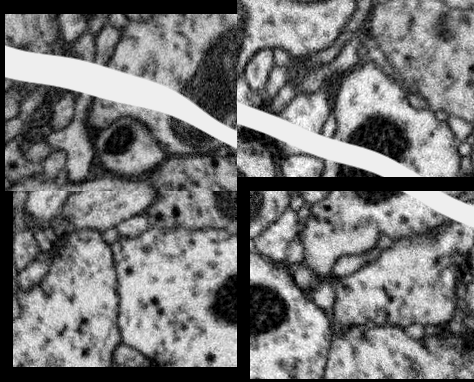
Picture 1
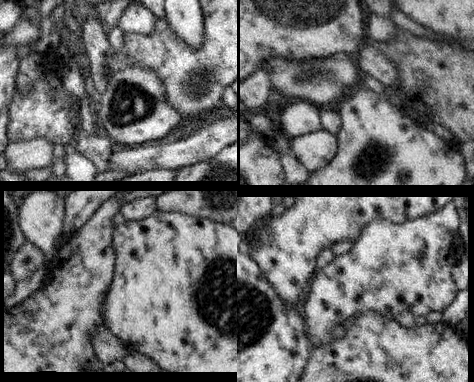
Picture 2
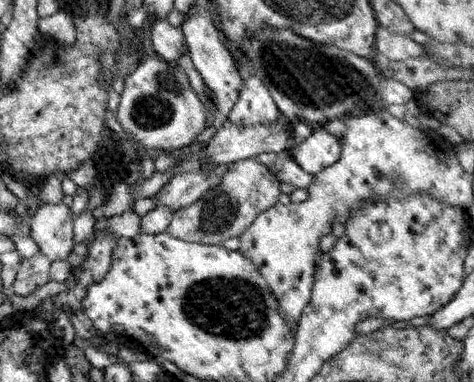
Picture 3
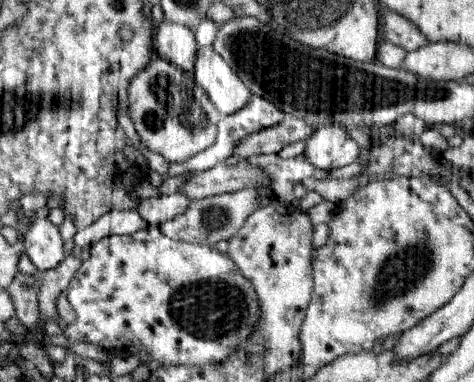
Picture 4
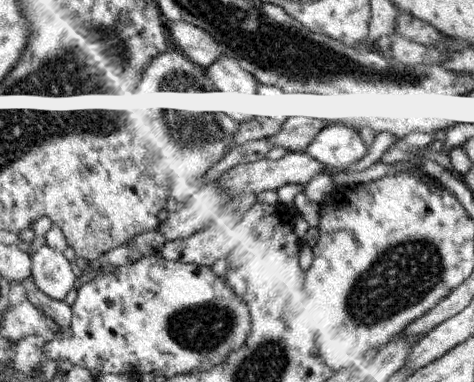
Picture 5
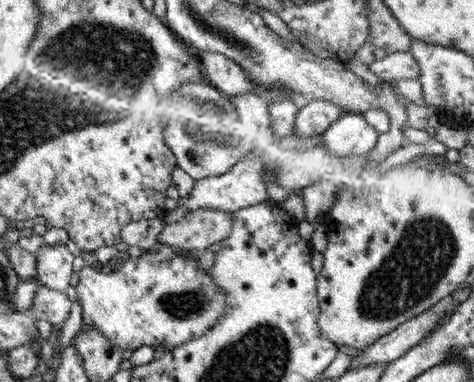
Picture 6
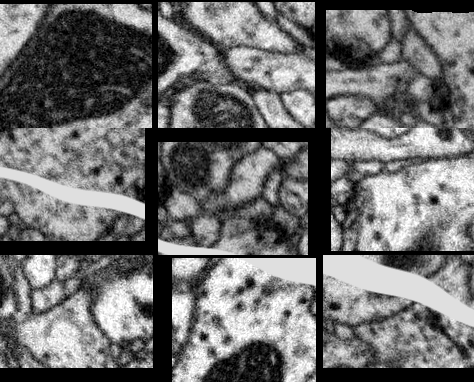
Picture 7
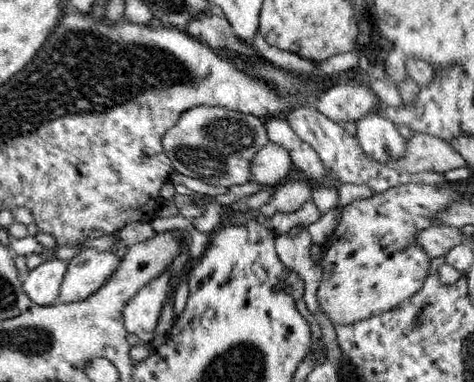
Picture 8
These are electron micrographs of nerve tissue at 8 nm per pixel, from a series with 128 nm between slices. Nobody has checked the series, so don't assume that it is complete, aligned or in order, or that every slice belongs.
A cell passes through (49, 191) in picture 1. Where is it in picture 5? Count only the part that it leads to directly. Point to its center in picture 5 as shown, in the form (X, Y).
(50, 271)

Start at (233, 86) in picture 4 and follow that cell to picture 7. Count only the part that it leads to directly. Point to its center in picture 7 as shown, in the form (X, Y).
(276, 121)

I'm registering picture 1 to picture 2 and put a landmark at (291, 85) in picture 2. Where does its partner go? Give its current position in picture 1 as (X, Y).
(296, 72)

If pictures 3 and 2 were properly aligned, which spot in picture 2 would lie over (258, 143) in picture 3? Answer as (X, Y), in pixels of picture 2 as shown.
(259, 136)

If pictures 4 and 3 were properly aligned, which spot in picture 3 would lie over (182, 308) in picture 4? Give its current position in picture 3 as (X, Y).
(185, 305)

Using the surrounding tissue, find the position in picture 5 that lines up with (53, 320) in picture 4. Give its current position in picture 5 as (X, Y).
(58, 340)

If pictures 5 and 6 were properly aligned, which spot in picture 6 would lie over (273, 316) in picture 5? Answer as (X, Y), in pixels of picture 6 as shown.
(273, 301)

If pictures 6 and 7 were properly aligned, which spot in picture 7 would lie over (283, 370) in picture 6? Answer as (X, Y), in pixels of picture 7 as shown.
(278, 379)

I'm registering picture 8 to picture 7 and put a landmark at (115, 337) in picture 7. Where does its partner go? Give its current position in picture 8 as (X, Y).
(135, 337)

